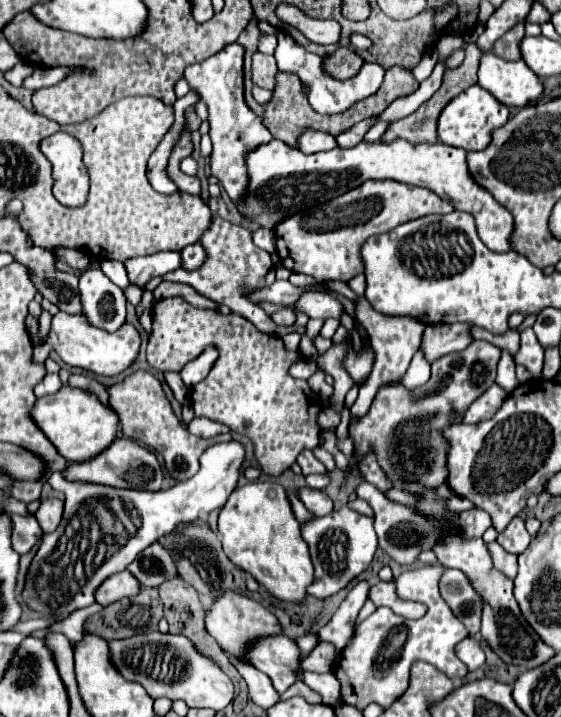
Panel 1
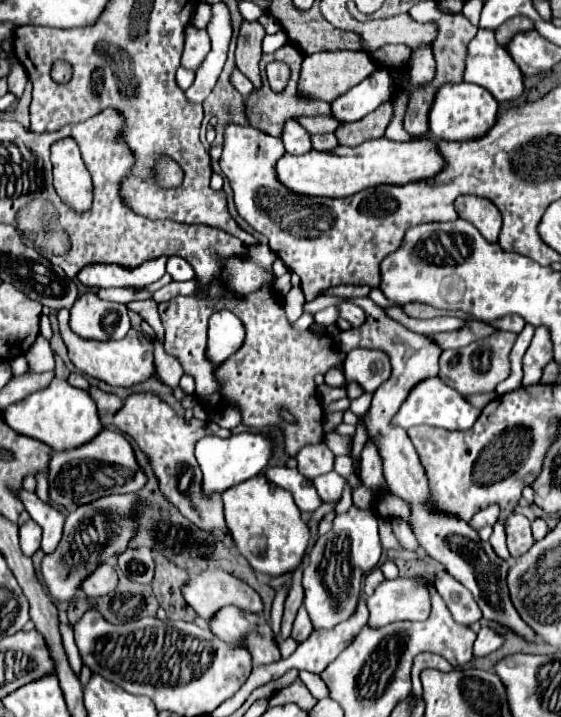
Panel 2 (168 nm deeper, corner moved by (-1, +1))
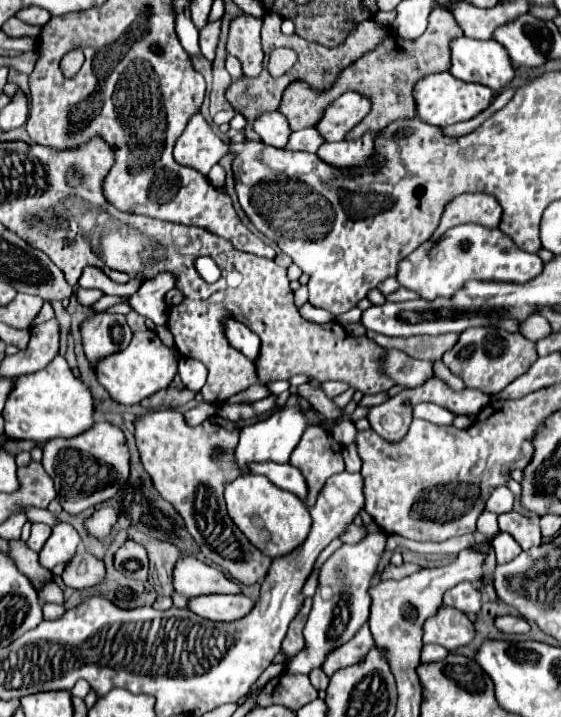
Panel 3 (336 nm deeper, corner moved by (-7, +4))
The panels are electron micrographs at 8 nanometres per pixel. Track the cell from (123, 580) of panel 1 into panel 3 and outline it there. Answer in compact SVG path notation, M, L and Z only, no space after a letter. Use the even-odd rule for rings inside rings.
M80 550L80 552L76 552L76 556L68 564L68 568L64 570L62 580L66 586L82 590L82 588L100 584L104 580L104 576L106 576L104 562L98 560L96 556Z

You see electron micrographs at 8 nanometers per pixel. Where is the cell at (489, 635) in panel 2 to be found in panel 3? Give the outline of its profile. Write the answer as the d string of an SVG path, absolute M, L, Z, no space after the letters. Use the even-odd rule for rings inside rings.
M500 616L494 620L494 624L504 634L528 634L528 630L530 630L526 620L514 618L514 616Z

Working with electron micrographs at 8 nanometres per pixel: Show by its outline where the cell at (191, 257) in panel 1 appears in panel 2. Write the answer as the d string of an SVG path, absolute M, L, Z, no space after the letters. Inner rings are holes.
M170 257L168 263L166 263L166 273L174 281L190 281L190 279L194 279L194 271L190 271L188 263L184 263L182 257Z

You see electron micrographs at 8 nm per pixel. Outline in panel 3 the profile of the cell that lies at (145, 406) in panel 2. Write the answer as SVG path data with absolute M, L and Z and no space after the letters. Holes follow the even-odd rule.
M172 408L142 414L134 422L134 436L142 464L160 496L180 512L188 532L198 542L200 552L214 564L226 568L236 582L250 586L264 580L272 560L260 554L260 550L246 540L226 512L222 496L224 486L240 476L236 466L230 462L230 454L238 444L238 434L240 428L222 416L210 416L202 426L188 426L184 416ZM216 446L224 448L226 456L222 462L212 460L212 448Z

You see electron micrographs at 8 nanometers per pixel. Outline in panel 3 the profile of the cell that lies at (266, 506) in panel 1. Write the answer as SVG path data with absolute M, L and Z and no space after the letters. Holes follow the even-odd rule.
M258 474L238 476L234 482L226 486L224 498L228 504L228 514L234 520L234 524L242 530L242 534L250 540L252 546L264 552L264 556L270 558L284 556L292 552L292 548L298 548L308 536L310 514L306 504L292 492L276 488L276 484L272 484L266 476Z

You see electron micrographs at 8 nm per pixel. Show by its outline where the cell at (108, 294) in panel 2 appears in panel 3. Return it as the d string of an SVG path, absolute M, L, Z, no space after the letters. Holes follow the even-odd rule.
M84 288L78 290L78 302L80 302L80 304L92 306L92 304L96 304L100 298L102 298L102 292L100 292L100 290L84 290Z

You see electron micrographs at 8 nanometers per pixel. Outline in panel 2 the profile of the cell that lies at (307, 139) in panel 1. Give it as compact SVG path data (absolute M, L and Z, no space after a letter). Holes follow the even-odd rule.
M288 119L284 123L284 129L282 129L282 135L280 135L282 143L284 143L284 149L292 155L302 155L302 153L308 153L310 151L310 135L308 131L294 119Z

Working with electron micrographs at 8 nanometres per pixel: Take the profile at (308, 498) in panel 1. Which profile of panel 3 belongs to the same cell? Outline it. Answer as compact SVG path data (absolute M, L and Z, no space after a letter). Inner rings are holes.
M264 462L264 464L252 464L250 470L254 474L264 474L278 488L296 494L300 500L306 500L306 496L308 496L306 480L304 480L302 472L298 468L294 468L292 464L272 464L272 462Z

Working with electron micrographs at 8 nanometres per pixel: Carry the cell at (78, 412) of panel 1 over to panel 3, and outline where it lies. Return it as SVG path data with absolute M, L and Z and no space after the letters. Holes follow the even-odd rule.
M62 354L42 370L16 378L16 388L10 392L4 416L4 434L8 438L34 440L46 444L52 438L74 438L94 426L94 404L90 390L72 374Z

